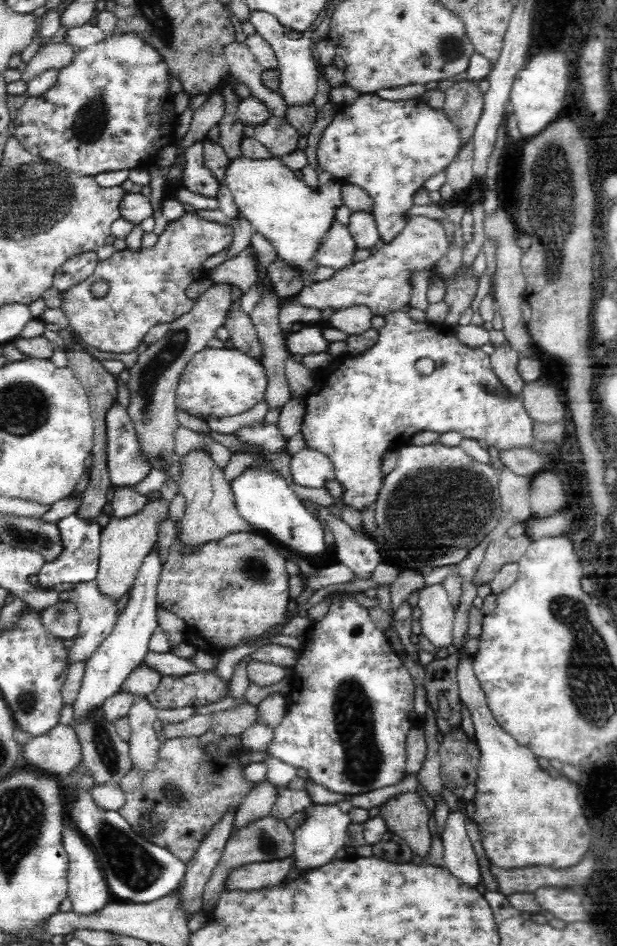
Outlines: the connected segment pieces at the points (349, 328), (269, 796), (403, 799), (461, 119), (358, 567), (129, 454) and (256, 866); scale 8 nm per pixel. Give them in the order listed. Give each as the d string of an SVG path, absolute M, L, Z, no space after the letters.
M364 305L350 306L335 310L330 318L326 319L326 324L336 330L345 332L347 336L352 334L362 334L371 327L372 311Z
M268 782L256 783L256 786L246 794L242 804L236 808L233 822L233 830L242 827L254 819L260 819L268 815L277 799L277 792L274 785Z
M416 791L391 796L379 806L378 816L385 820L388 831L405 840L414 855L426 857L432 838L428 831L430 814Z
M458 80L445 90L443 110L461 128L462 145L473 141L478 119L483 107L483 96L479 89L480 80Z
M322 508L320 516L324 518L326 528L330 529L335 536L333 559L345 564L353 572L353 578L355 580L368 580L372 576L374 568L385 561L385 557L383 557L382 553L378 552L374 541L368 535L354 531L343 519L330 516L326 508Z
M118 402L112 403L108 412L106 425L106 466L109 470L109 479L113 487L133 487L145 480L152 470L149 464L148 455L142 451L140 441L138 441L136 430L134 430L133 422L128 415L126 409Z
M293 855L272 862L255 862L234 869L230 878L225 882L228 888L241 890L263 890L281 883L294 866Z

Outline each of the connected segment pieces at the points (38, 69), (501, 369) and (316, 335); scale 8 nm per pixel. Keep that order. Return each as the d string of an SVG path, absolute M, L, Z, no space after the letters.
M65 42L62 43L50 43L45 47L41 47L35 56L27 62L26 68L21 72L21 79L27 83L32 80L34 76L42 74L44 70L53 68L58 70L59 68L68 66L76 53L79 53L79 48L70 46Z
M503 342L495 347L495 351L489 355L494 374L512 393L522 394L525 382L517 371L517 362L520 353L514 350L510 342Z
M304 325L299 331L287 333L285 343L290 355L296 358L304 357L306 354L328 352L330 344L324 337L320 325Z

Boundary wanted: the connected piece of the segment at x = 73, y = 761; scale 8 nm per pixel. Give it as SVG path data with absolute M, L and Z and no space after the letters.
M58 723L48 733L32 737L23 746L21 757L25 765L36 766L54 778L62 778L80 762L83 762L82 747L72 724Z

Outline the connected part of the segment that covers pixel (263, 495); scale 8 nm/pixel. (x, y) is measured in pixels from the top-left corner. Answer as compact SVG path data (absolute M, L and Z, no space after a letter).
M246 470L229 483L238 512L251 528L264 532L279 546L286 546L306 558L316 558L326 550L323 528L319 519L305 509L306 505L301 503L302 500L296 496L284 478L276 477L270 472Z

